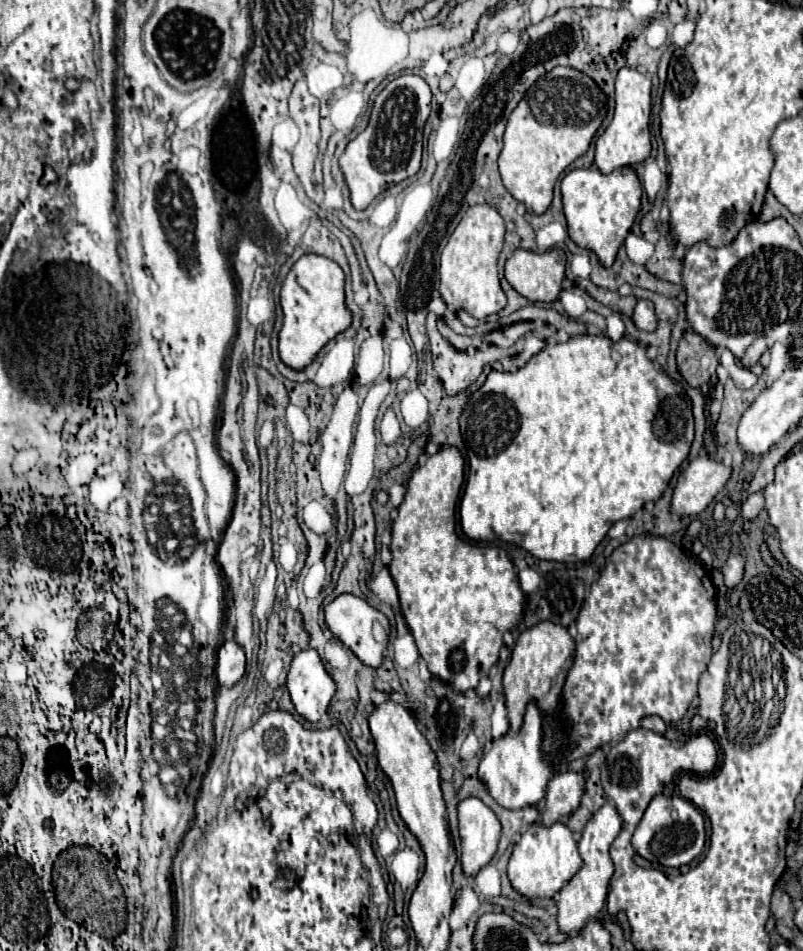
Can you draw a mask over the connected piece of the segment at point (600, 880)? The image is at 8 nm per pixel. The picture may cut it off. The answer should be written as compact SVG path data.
M605 803L599 811L593 813L593 817L589 819L589 823L583 829L583 837L579 841L579 853L583 859L583 869L573 875L573 879L561 889L559 899L557 899L557 921L559 921L559 929L565 933L575 933L579 931L589 917L597 915L607 899L607 891L609 891L609 879L613 875L613 861L609 855L609 847L615 841L615 837L621 833L621 817L617 813L617 809L613 807L613 803Z

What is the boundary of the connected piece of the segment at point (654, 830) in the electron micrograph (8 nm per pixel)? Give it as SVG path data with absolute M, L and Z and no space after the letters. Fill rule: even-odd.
M655 795L649 803L641 823L633 833L633 849L647 861L659 863L663 867L681 867L691 863L701 855L705 847L705 821L701 811L683 797L663 797Z

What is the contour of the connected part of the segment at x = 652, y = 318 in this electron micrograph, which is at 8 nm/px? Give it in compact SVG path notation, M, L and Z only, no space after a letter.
M639 301L633 313L633 323L641 331L655 331L657 329L657 315L655 315L655 305L651 301Z

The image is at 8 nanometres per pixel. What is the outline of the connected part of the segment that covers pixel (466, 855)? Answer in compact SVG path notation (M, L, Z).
M477 797L463 799L457 805L457 813L463 873L475 875L493 859L501 837L501 823L495 813Z

